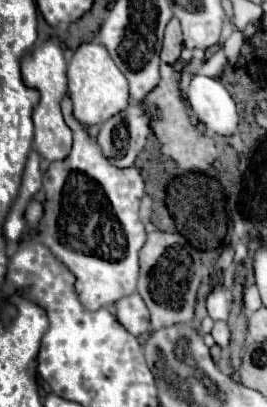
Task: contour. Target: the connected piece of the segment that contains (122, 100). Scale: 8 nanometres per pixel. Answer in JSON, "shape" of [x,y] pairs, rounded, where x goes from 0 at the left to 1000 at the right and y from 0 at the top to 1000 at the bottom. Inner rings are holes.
{"shape":[[[311,106],[273,130],[273,145],[251,165],[251,189],[258,189],[258,238],[273,248],[273,287],[318,312],[378,307],[483,258],[476,194],[446,174],[446,165],[416,150],[401,120],[386,120],[378,106]]]}

